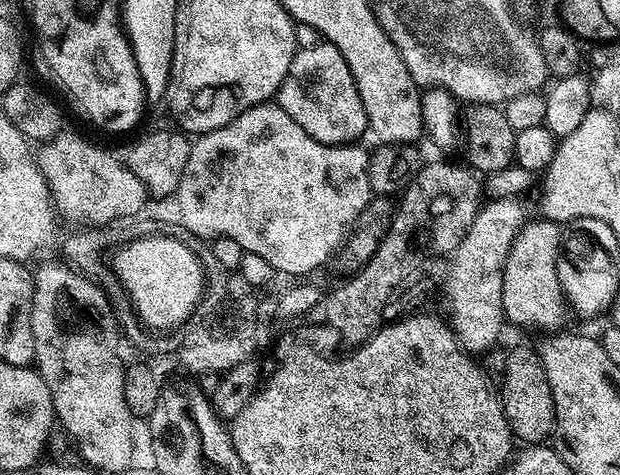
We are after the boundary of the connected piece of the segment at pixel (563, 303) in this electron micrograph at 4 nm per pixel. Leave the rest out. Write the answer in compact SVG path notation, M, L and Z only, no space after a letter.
M549 221L527 222L512 241L508 261L504 265L502 314L507 324L527 327L530 331L558 333L566 323L568 302L558 276L558 256L562 250L563 228Z

